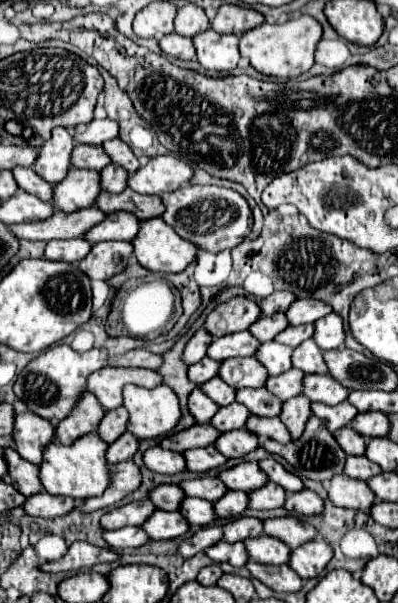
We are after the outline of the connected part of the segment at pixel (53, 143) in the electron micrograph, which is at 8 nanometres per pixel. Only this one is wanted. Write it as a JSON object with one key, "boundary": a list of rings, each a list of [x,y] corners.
{"boundary":[[[56,127],[52,131],[52,137],[48,139],[48,143],[42,147],[38,161],[34,163],[32,169],[42,179],[56,185],[66,177],[66,173],[70,169],[72,149],[74,149],[74,137],[68,133],[68,129]]]}

